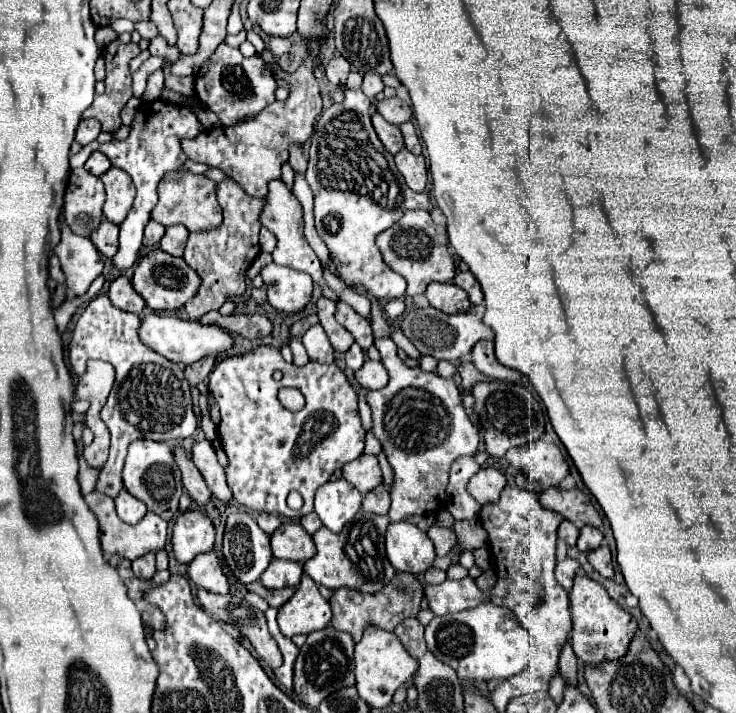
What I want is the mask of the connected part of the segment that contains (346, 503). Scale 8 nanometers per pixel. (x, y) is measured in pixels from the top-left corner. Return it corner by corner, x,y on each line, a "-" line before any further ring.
336,479
324,483
316,491
314,507
322,523
330,531
340,531
360,509
362,493
356,491
346,479

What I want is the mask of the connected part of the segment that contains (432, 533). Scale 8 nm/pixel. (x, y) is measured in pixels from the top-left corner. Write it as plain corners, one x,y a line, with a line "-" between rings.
434,523
434,525
428,529
428,537
432,539
438,557
444,557
444,555
454,547
454,543
456,543
454,531
448,529
448,527
442,527
442,525
438,525
438,523

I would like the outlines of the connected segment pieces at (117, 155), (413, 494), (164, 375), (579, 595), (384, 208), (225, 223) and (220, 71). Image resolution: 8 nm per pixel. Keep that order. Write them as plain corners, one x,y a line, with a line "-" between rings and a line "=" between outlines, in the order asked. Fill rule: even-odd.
156,99
156,101
140,105
140,109
136,111
136,117
132,121
130,137
126,141
110,141
110,143
105,144
99,144
95,141
93,143
98,151
102,151
110,159
110,163
114,167
124,169
132,177
136,191
138,191
132,211
128,213
128,217
120,225
120,247
118,247
118,253
112,257
112,263
116,269
124,271
136,263
138,251
142,247
144,227
150,221
150,213
158,201
156,187
166,171
182,169
186,155
184,155
184,151
180,151
180,139
196,137
200,131
202,131
202,123
196,117
194,109
=
390,337
374,339
374,345
390,375
386,387
372,391
366,397
372,409
372,431
382,443
382,449
394,469
394,487
390,489
392,507
388,517
392,521
402,521
408,515
442,511
448,505
446,485
450,465
460,455
476,453
480,441
478,429
470,423
460,391
452,379
442,379
436,373
424,373
420,367
406,367
=
98,295
96,299
88,303
84,313
80,315
72,341
68,345
68,361
76,375
84,373
86,361
90,359
108,361
116,369
114,389
110,391
110,397
100,411
100,417
112,435
110,457
106,465
102,467
102,471
98,473
98,481
96,481
96,491
112,499
124,487
122,467
124,467
126,449
132,441
136,439
152,439
152,441
186,439
198,427
198,419
192,411
190,385
182,369
176,363
154,353
150,347
146,347
140,341
138,337
140,323
142,323
140,315
128,315
124,311
116,311
108,295
=
578,573
570,591
570,611
574,621
572,649
584,665
598,665
604,661
622,659
626,655
628,645
636,635
638,623
608,595
608,591
600,583
592,581
584,573
=
346,89
346,99
342,105
332,105
322,111
314,135
310,139
310,153
308,153
308,171
306,181
314,193
314,215
316,215
316,229
324,239
326,247
334,257
334,265
338,267
342,279
348,285
364,285
372,295
378,299
396,299
406,293
406,279
394,273
382,259
376,237
384,229
392,227
408,209
430,209
430,201
426,193
412,191
400,171
394,165
394,157
384,149
380,143
372,123
370,123
370,99
360,89
=
224,179
216,183
216,199
224,213
222,223
212,231
190,233
184,249
184,261
198,273
202,281
196,295
184,305
190,319
198,319
212,309
220,309
224,301
232,295
242,295
246,291
246,271
252,265
254,257
258,257
260,253
258,231
262,227
260,215
266,205
266,199
250,197
232,179
=
220,43
210,59
200,67
196,83
196,93
200,101
218,115
224,127
234,127
236,123
240,123
242,117
260,113
274,101
276,91
276,79
266,69
266,63
260,55
244,57
238,49
226,43

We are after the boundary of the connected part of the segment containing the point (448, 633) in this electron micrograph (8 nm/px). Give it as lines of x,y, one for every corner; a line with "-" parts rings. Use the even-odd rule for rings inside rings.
482,603
474,609
464,609
460,613
448,613
434,617
426,625
428,649
446,665
454,667
462,681
502,681
508,679
530,661
530,635
512,619
512,611
506,607
496,607
492,603

